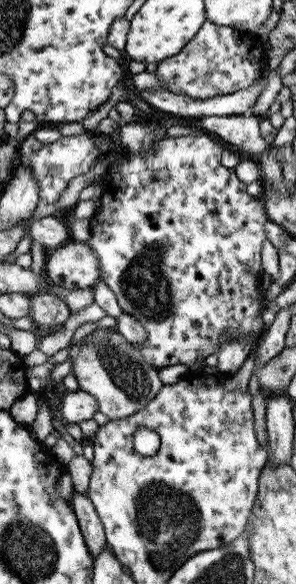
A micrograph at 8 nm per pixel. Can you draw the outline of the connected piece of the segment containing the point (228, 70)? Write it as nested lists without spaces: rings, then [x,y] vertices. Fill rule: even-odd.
[[[206,20],[182,51],[160,61],[154,73],[163,84],[166,84],[166,89],[170,92],[192,98],[212,98],[248,89],[250,85],[253,85],[255,90],[261,90],[269,69],[267,53],[265,44],[256,41],[249,31],[237,30]]]

